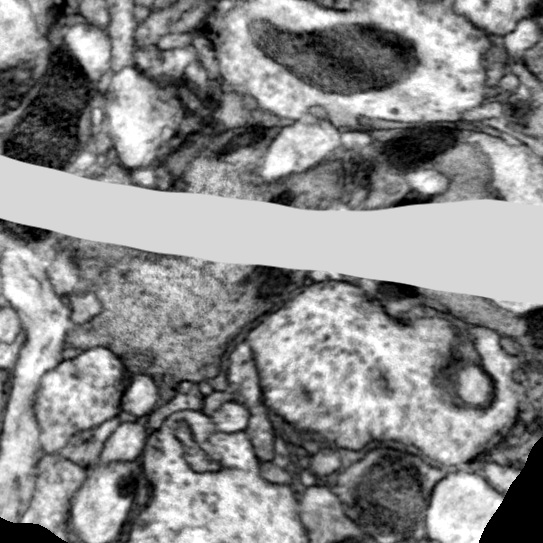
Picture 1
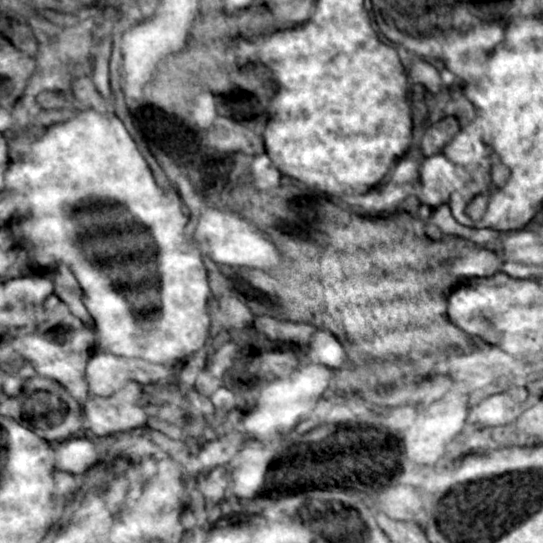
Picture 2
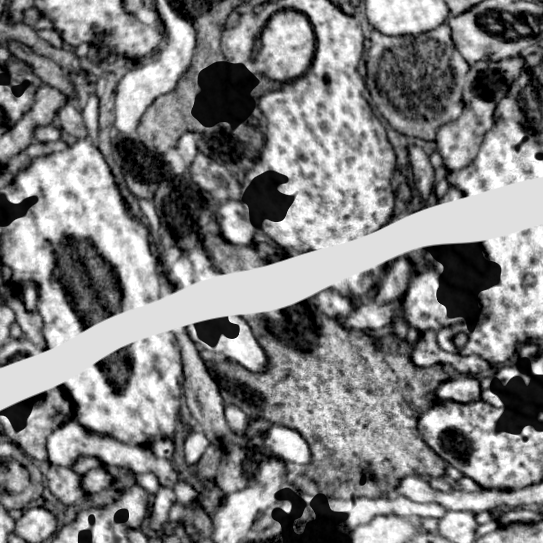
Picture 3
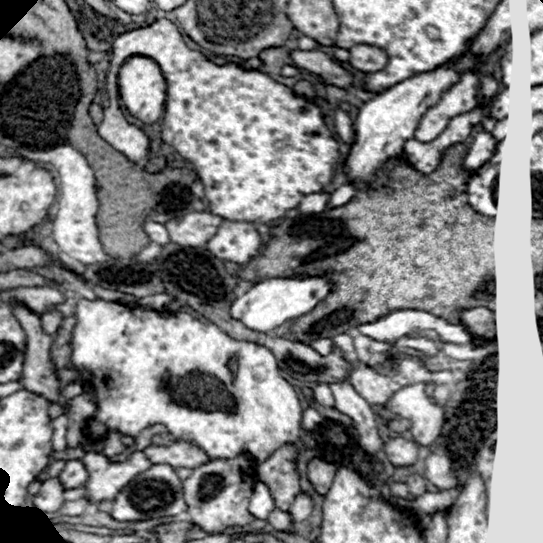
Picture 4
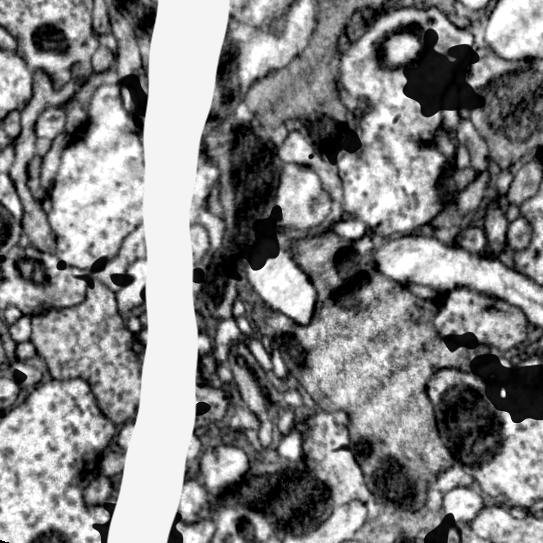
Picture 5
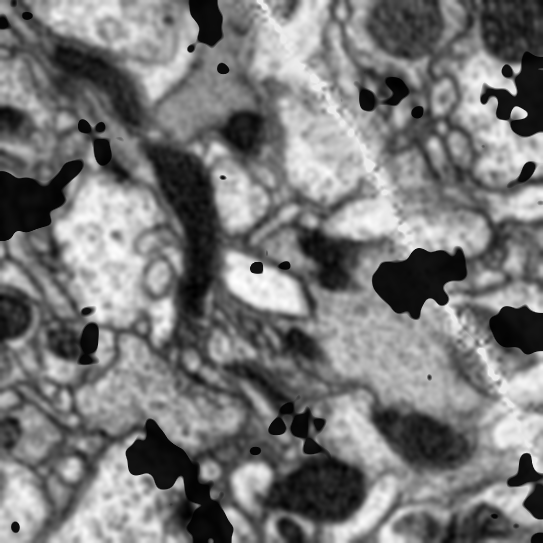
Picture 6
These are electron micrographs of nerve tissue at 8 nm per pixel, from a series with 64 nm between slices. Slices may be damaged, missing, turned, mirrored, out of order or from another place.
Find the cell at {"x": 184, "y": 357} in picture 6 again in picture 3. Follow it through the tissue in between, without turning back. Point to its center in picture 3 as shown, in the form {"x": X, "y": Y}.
{"x": 195, "y": 446}

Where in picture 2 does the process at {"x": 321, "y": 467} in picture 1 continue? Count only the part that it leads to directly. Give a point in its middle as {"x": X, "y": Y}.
{"x": 422, "y": 72}

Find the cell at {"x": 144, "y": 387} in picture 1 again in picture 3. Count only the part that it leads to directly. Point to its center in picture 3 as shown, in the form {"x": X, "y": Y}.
{"x": 464, "y": 390}

